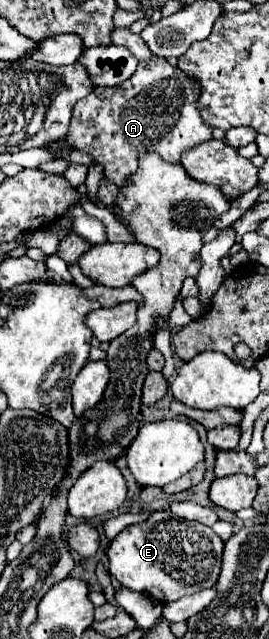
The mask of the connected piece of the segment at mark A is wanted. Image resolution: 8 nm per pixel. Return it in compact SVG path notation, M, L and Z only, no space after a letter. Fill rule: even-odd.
M147 59L141 61L137 71L131 79L127 79L121 85L115 87L101 87L93 89L85 99L77 101L71 127L67 133L67 143L75 149L87 151L95 161L99 161L105 169L105 177L111 179L119 189L129 185L131 175L137 171L137 161L145 153L159 153L167 163L181 163L181 155L187 149L193 149L205 141L211 141L211 127L205 125L197 111L197 99L199 99L199 85L191 77L187 77L181 69L167 63L167 59Z

